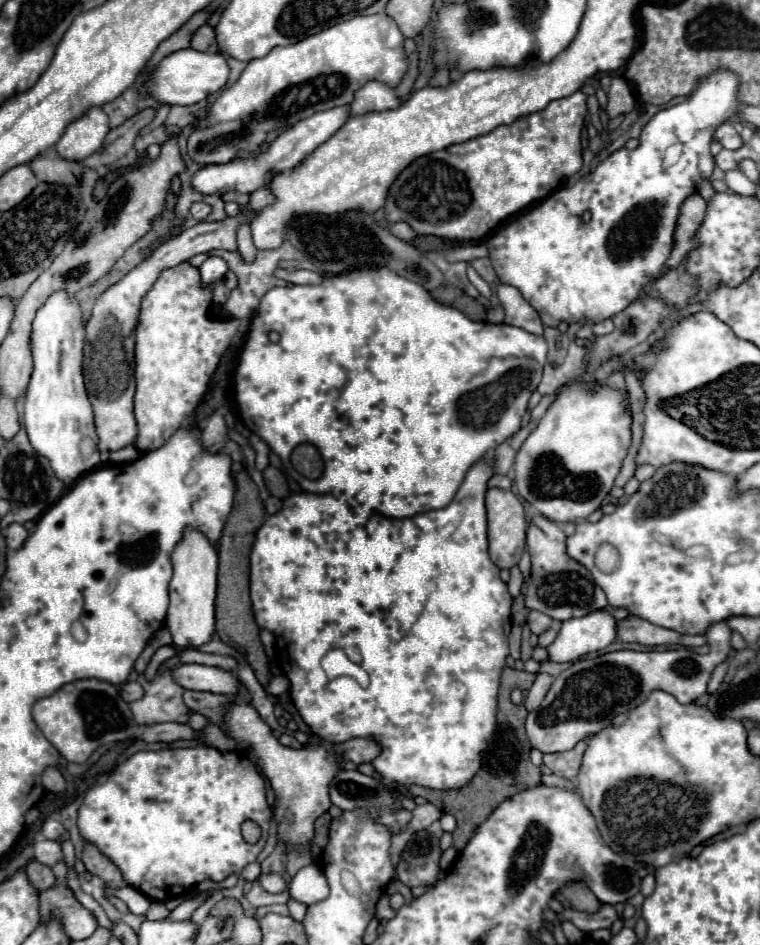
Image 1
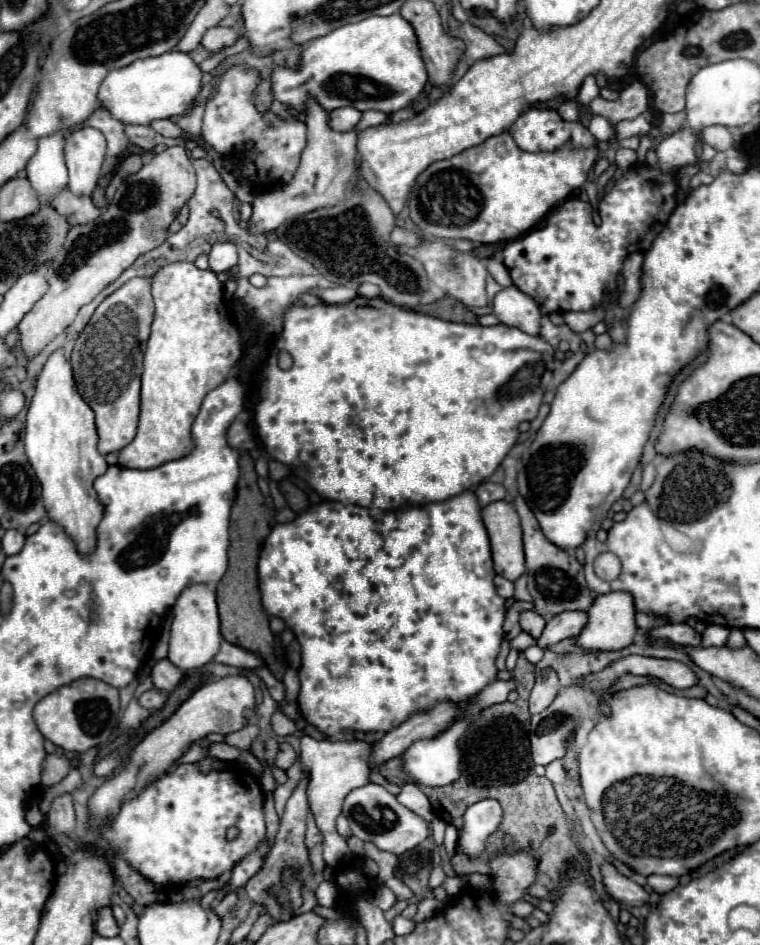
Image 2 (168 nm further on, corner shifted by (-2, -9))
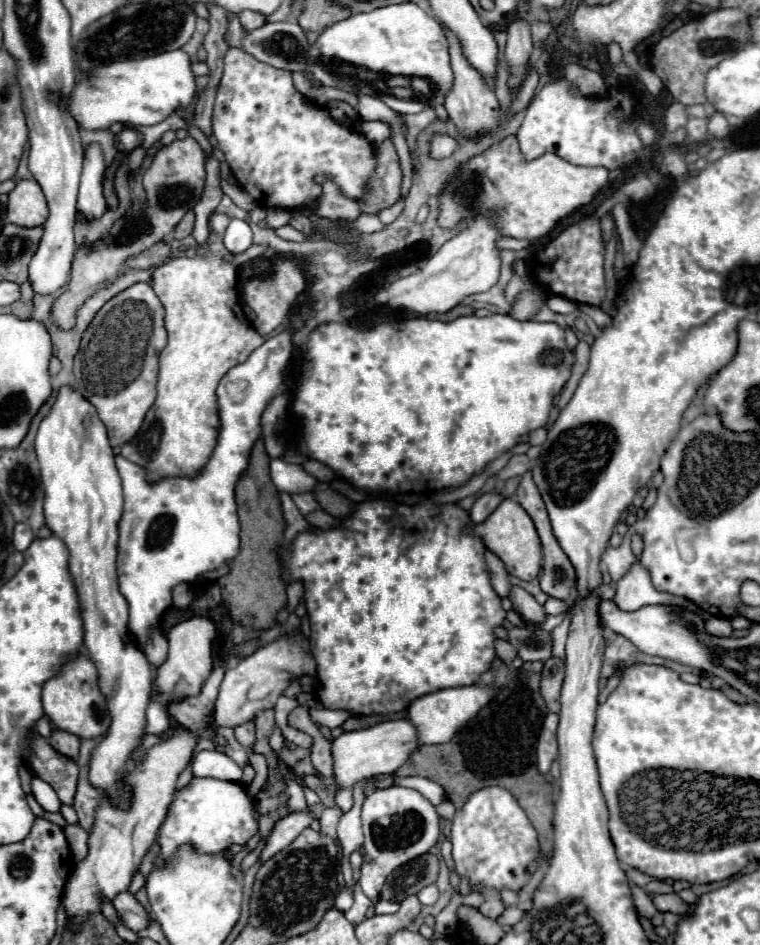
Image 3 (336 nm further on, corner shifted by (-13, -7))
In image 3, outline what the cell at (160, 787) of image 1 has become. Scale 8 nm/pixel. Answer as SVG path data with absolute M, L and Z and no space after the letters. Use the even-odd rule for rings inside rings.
M193 778L185 788L175 794L173 804L169 806L167 818L159 828L157 844L159 858L169 860L175 856L179 846L189 844L195 852L217 854L227 850L231 844L245 846L259 830L259 824L253 816L255 804L249 800L245 786L239 782L215 780L215 778Z

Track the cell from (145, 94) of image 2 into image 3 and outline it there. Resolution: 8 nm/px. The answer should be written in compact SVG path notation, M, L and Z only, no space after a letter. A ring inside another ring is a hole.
M183 50L161 52L141 60L123 60L99 66L85 80L79 80L67 100L79 126L87 130L109 128L115 122L125 126L155 126L179 108L187 108L197 96L191 58Z

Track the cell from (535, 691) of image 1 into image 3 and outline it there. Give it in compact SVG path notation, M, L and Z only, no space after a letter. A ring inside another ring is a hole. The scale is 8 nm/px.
M549 658L541 676L541 694L551 712L559 712L559 694L565 678L565 664L561 658Z

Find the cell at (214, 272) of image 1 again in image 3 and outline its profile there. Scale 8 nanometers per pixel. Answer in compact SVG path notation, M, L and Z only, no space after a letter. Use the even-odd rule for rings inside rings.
M231 220L231 224L225 230L223 244L233 256L245 252L253 244L253 234L251 234L249 224L243 220Z

